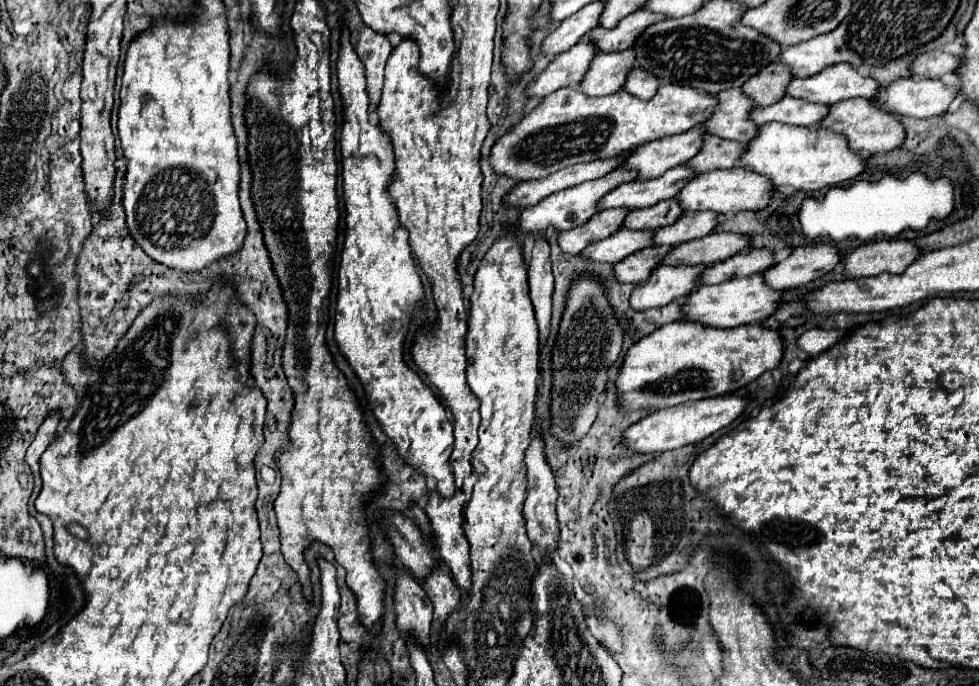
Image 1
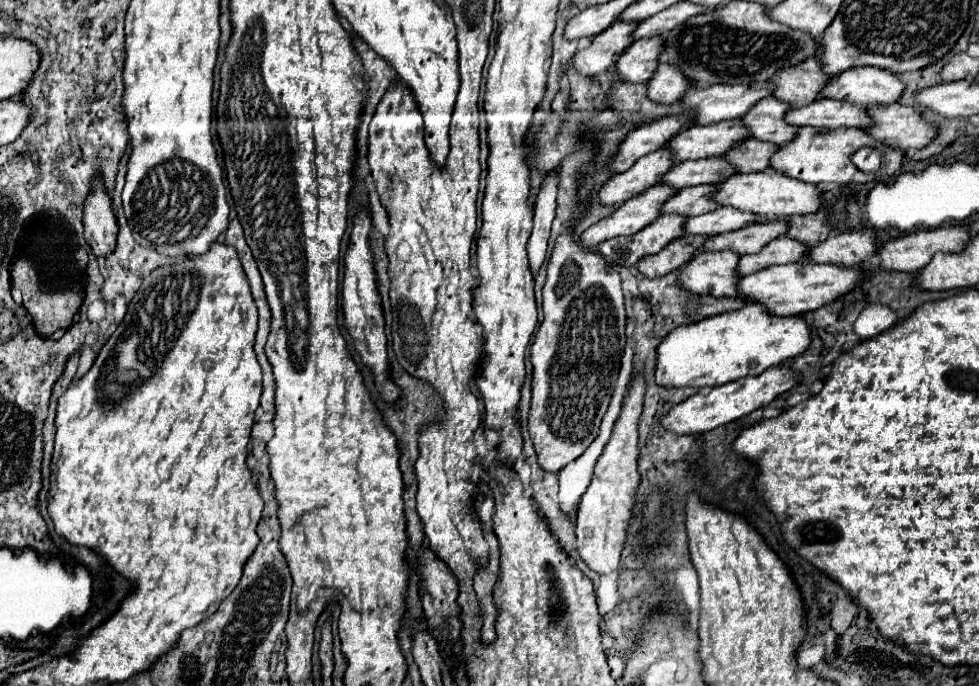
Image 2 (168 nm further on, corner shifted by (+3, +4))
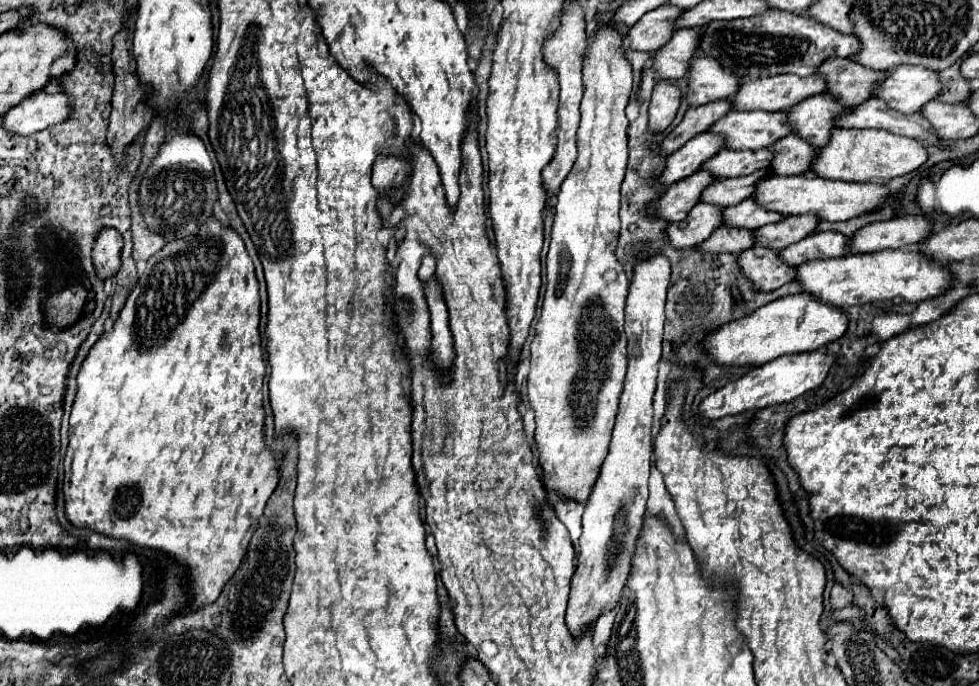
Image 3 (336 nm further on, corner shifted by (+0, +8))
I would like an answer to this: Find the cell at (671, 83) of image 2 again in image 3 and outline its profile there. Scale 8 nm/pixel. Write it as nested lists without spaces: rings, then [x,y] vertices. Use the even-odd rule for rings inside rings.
[[[695,56],[687,66],[687,102],[691,106],[701,106],[711,100],[727,100],[735,92],[739,78],[733,72],[719,68],[711,58]]]

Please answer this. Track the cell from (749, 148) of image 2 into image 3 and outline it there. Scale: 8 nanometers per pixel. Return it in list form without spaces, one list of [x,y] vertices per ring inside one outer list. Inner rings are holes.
[[[795,134],[779,138],[769,146],[769,150],[773,152],[773,160],[769,164],[771,174],[803,174],[809,170],[811,156],[815,156],[815,148],[805,140],[799,140]]]

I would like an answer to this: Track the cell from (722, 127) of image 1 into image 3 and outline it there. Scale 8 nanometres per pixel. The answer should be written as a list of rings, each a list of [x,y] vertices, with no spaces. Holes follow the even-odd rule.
[[[815,94],[785,110],[785,120],[795,136],[803,138],[813,148],[821,148],[827,144],[827,136],[835,126],[831,124],[831,116],[835,116],[839,108],[841,104],[835,102],[833,96]]]

